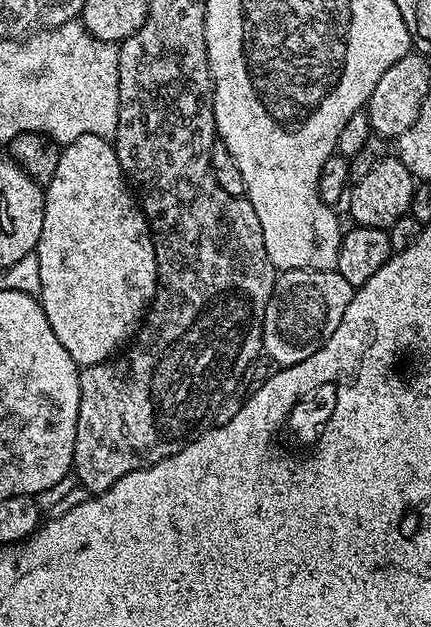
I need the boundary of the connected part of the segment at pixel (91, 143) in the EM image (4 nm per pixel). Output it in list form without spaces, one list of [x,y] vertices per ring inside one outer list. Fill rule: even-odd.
[[[82,135],[60,150],[57,173],[53,173],[53,177],[45,185],[43,224],[41,225],[37,254],[39,268],[41,269],[41,289],[37,298],[45,309],[45,317],[49,317],[49,325],[53,329],[53,333],[57,333],[57,341],[61,341],[61,345],[65,345],[65,353],[69,353],[69,357],[73,357],[73,361],[79,364],[80,368],[104,363],[106,359],[112,358],[134,336],[141,320],[144,318],[151,298],[155,295],[157,257],[155,256],[155,241],[151,234],[151,227],[139,207],[127,178],[123,175],[123,170],[117,161],[117,153],[110,138],[101,135]]]

